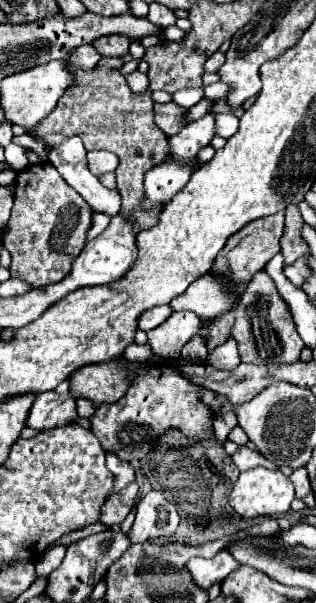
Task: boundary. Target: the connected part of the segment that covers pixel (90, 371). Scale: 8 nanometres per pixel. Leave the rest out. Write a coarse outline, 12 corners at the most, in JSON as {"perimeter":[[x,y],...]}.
{"perimeter":[[117,362],[83,366],[69,376],[71,396],[113,404],[127,376]]}

